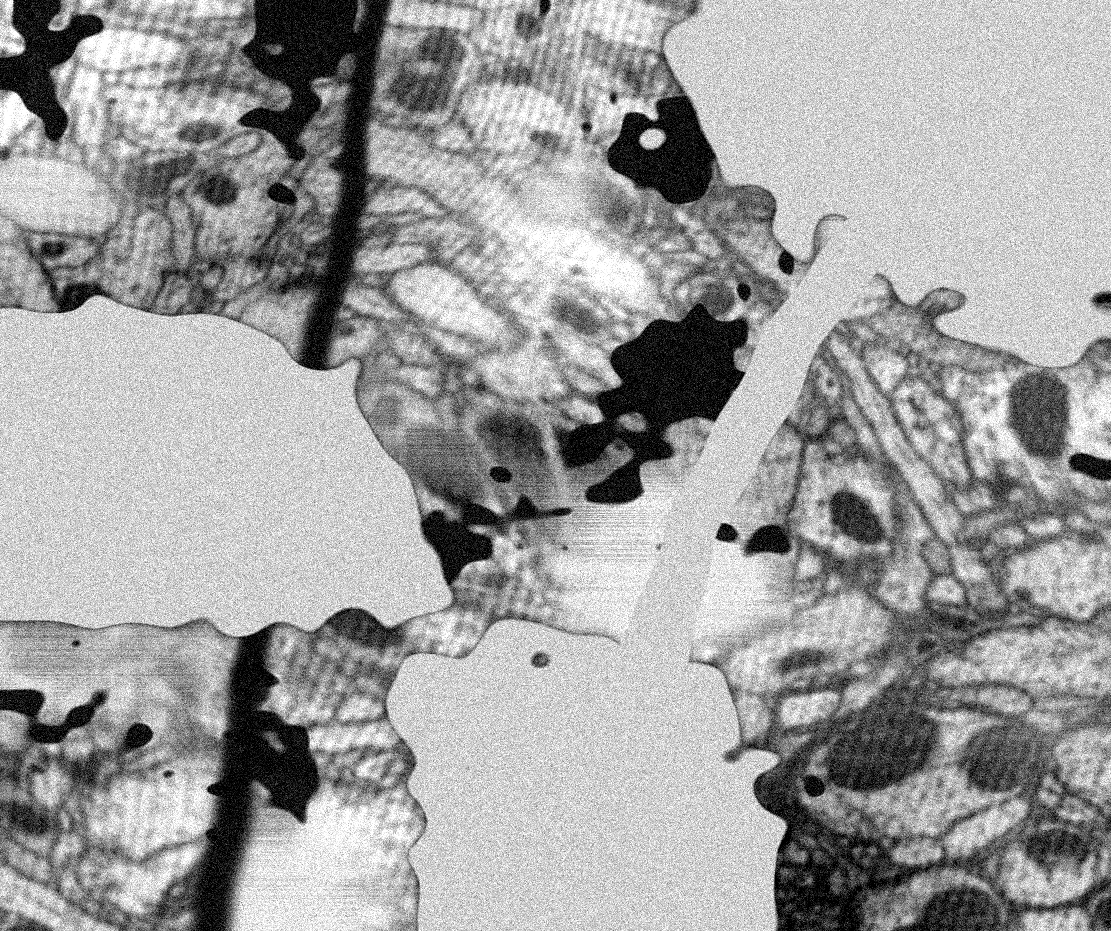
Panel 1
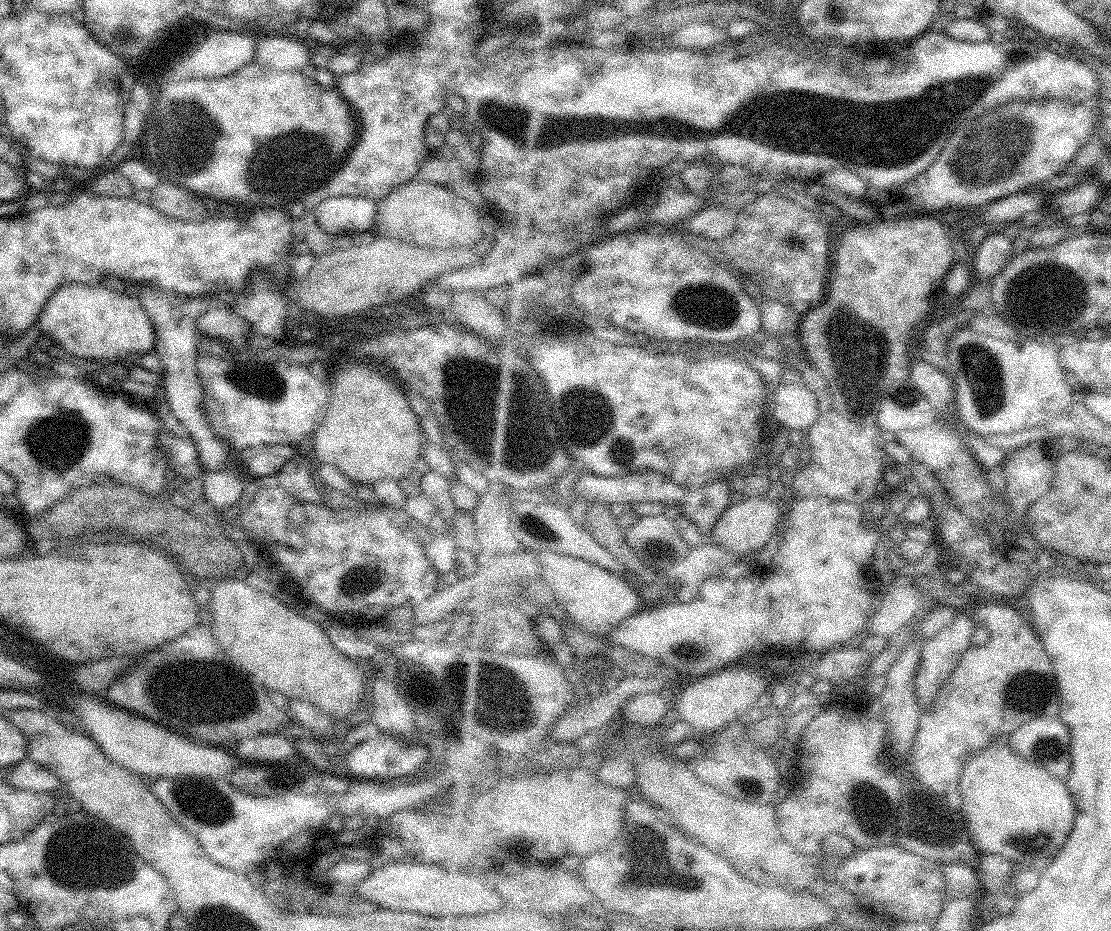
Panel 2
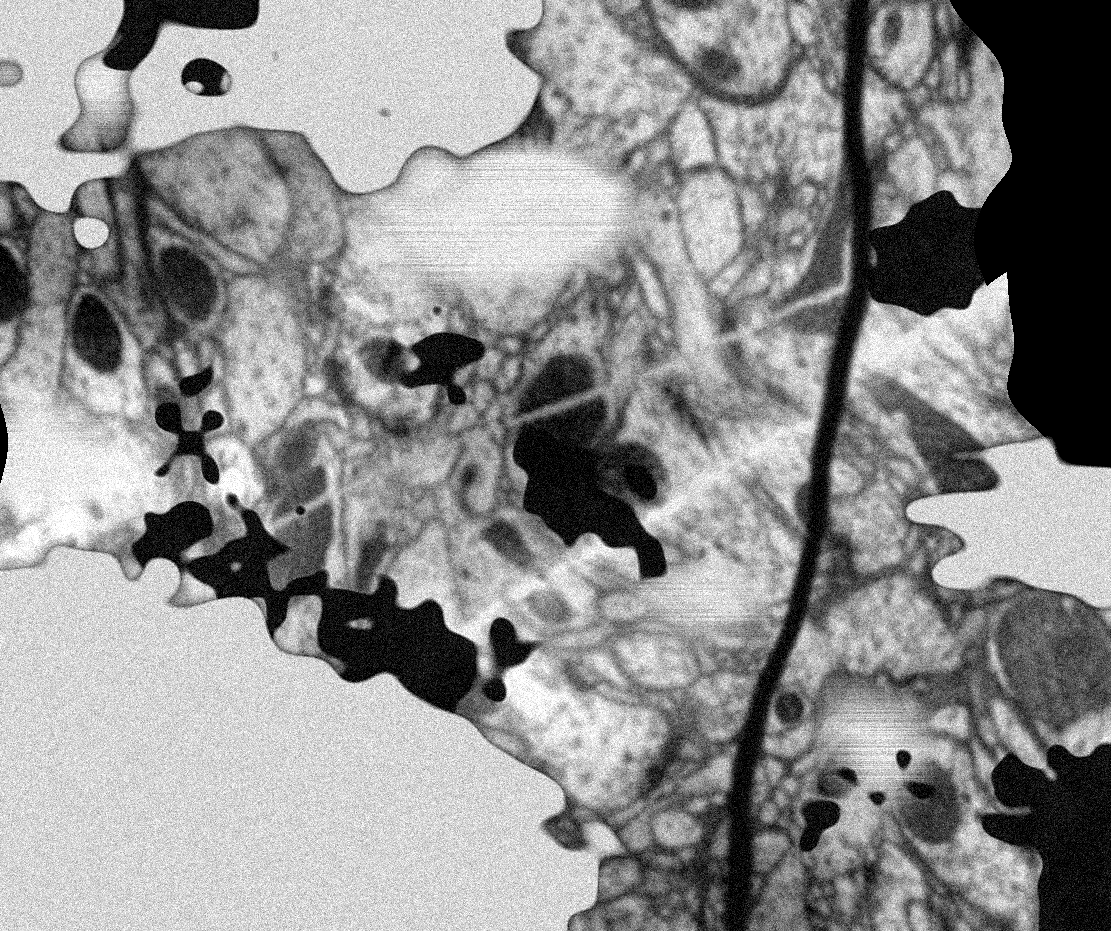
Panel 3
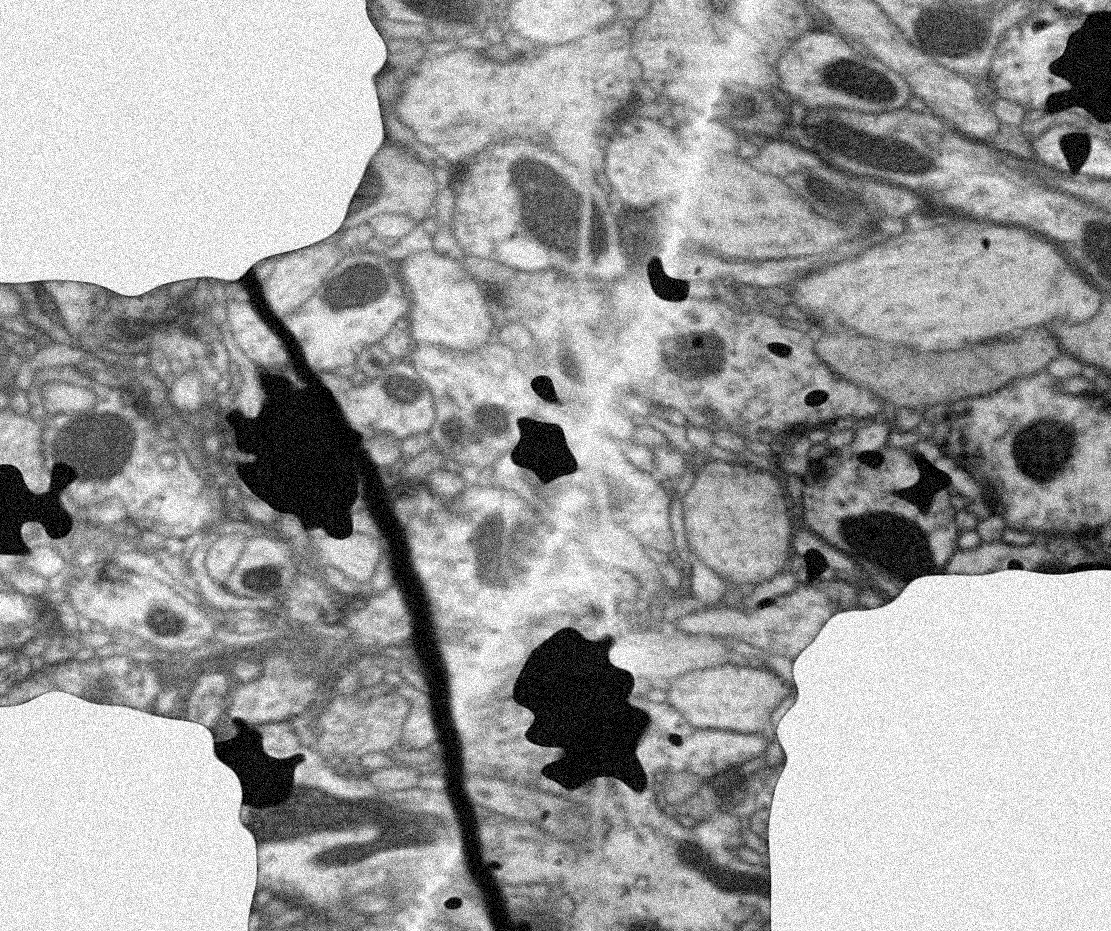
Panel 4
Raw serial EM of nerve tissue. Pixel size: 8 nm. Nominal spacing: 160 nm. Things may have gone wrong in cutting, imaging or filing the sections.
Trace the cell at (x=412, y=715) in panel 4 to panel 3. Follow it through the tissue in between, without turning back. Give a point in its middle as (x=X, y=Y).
(x=841, y=479)

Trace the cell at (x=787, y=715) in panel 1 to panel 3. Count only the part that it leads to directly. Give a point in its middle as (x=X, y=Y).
(x=693, y=145)

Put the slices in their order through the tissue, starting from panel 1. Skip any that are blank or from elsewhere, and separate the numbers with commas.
1, 2, 3, 4

